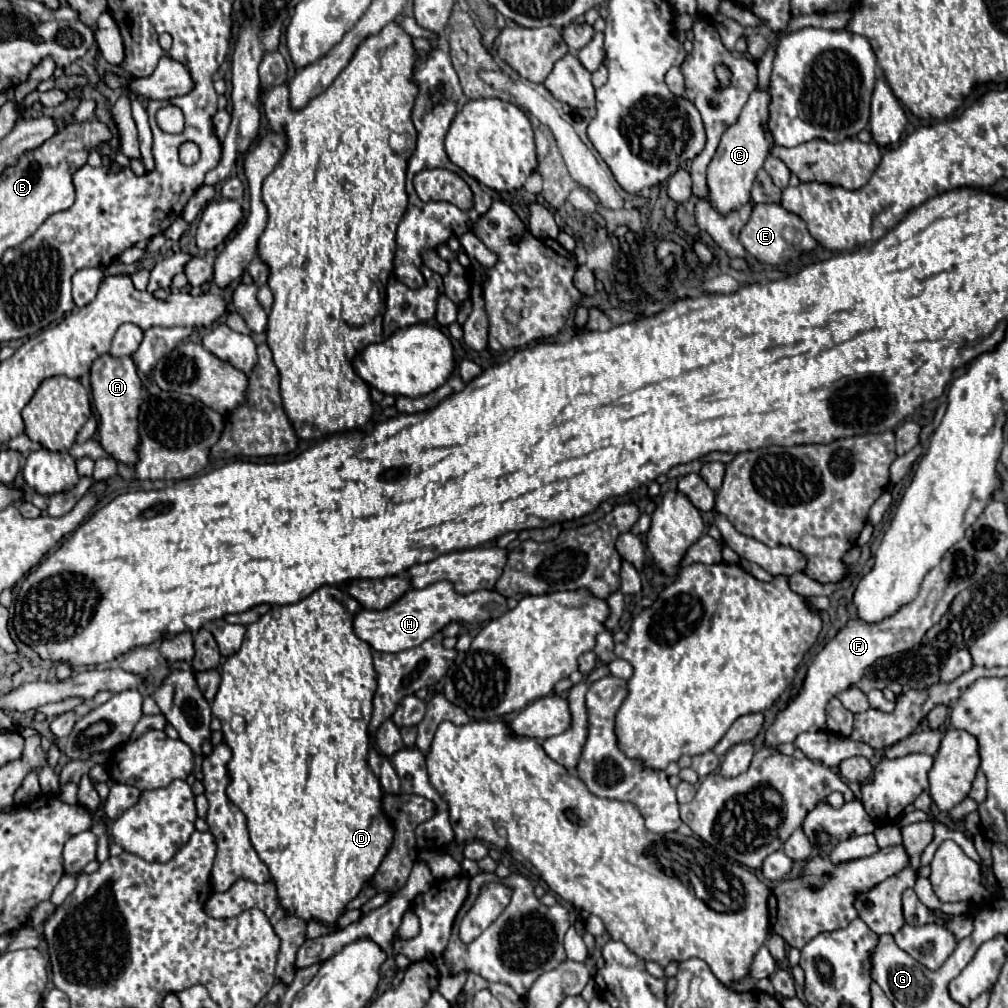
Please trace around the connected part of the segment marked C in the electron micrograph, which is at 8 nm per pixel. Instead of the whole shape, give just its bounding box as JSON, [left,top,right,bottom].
[704,89,772,215]

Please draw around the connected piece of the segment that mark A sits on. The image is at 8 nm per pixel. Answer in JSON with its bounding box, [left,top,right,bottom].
[90,353,142,465]

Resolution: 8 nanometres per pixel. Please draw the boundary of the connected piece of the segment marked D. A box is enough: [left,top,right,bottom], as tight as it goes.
[212,585,392,925]

